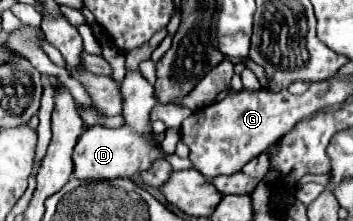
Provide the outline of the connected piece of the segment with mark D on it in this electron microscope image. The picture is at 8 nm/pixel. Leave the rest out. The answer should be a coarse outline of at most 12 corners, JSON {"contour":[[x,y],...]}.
{"contour":[[122,82],[126,126],[88,126],[74,178],[112,180],[162,158],[150,138],[154,86]]}

